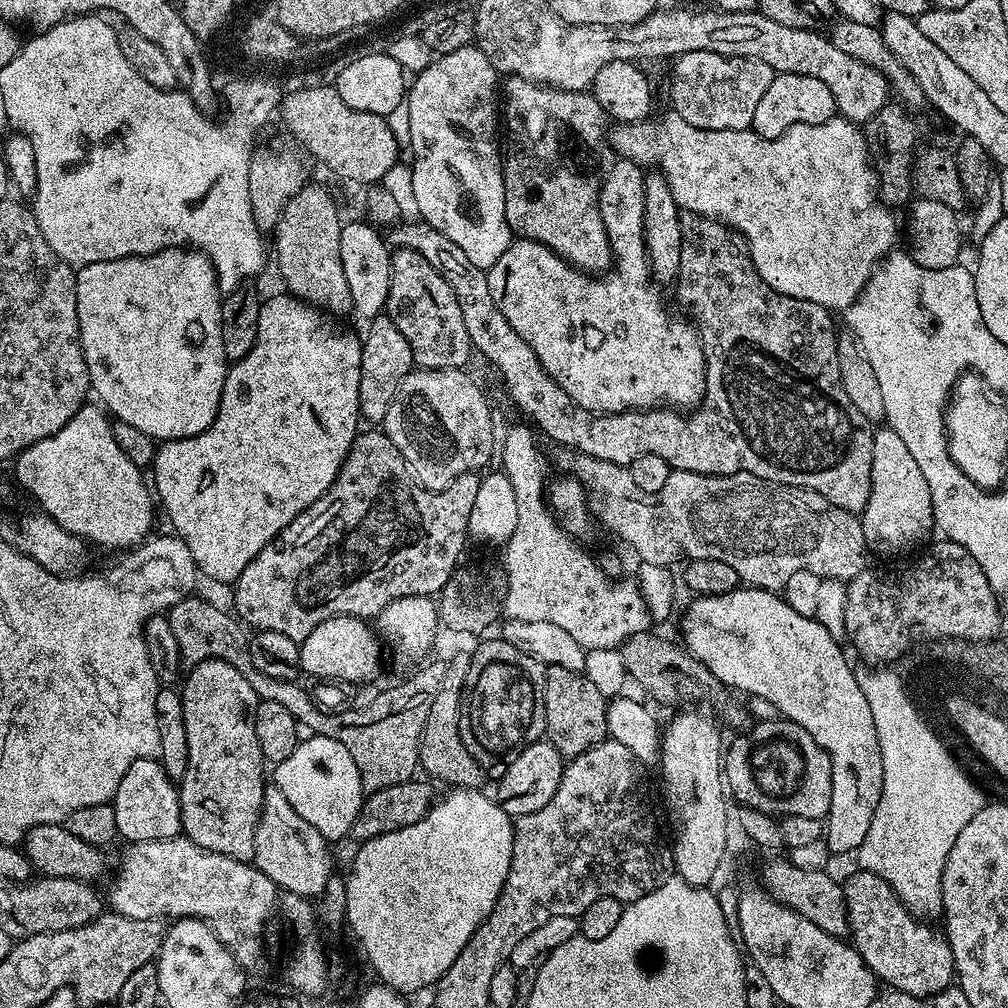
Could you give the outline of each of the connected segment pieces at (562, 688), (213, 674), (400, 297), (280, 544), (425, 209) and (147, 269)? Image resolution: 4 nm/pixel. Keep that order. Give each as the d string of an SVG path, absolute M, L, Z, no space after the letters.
M562 666L549 667L544 677L544 730L547 743L553 744L564 758L580 756L600 744L608 736L608 705L606 697L584 674L571 672Z
M203 660L191 665L187 671L188 677L185 678L184 688L182 687L180 692L182 718L186 718L188 751L186 770L178 780L180 827L183 835L198 846L248 862L254 854L254 816L253 813L248 813L248 808L240 797L240 783L244 780L244 768L240 765L240 759L244 756L244 739L249 739L252 730L250 705L254 700L254 684L249 677L242 675L235 666L225 660Z
M415 247L400 248L391 253L390 286L388 287L388 303L386 315L392 319L394 326L402 330L402 338L410 342L412 359L422 368L458 368L463 369L468 356L464 352L452 352L456 343L465 339L466 333L462 322L462 310L458 310L458 302L454 298L454 290L450 290L450 282L442 272L434 270L430 262Z
M383 430L368 431L372 432L362 433L353 444L351 441L347 445L346 453L348 452L348 457L346 455L343 457L340 471L337 472L335 480L332 481L331 488L308 511L298 514L298 518L294 518L294 522L290 522L290 526L283 528L246 566L246 570L242 570L240 577L234 581L234 587L231 591L233 590L232 600L236 603L237 613L235 612L235 615L245 625L253 624L253 629L256 630L286 634L286 638L294 638L299 642L307 638L310 630L314 630L314 626L318 626L335 616L376 618L388 604L396 599L406 598L407 596L435 597L446 586L446 582L451 579L461 563L460 555L464 552L464 543L469 543L470 540L468 534L470 510L474 510L474 497L478 494L480 476L476 472L463 472L458 474L458 478L454 478L450 482L450 486L446 486L440 492L431 492L429 488L422 488L410 479L404 459L400 457L400 451L396 449L394 442L390 442L387 432Z
M469 46L437 55L413 80L406 103L410 106L410 167L419 219L446 234L474 266L492 268L514 239L506 222L504 166L498 151L497 70L482 49Z
M164 246L147 254L123 256L117 260L90 262L76 272L76 309L78 310L78 326L80 327L80 348L84 351L88 367L88 383L91 391L100 395L99 403L109 413L113 412L116 420L134 426L142 434L153 441L181 440L187 436L196 436L208 428L216 416L220 405L220 395L224 385L224 376L228 373L228 364L222 342L222 314L220 305L222 293L220 282L216 279L216 268L212 265L212 257L192 246Z

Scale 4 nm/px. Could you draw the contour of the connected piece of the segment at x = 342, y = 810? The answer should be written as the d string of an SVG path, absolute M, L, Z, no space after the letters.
M315 734L307 738L301 739L292 753L275 765L274 784L286 794L286 802L294 806L297 816L311 831L335 842L351 833L360 813L362 789L358 766L354 766L354 758L350 758L350 750L342 742Z

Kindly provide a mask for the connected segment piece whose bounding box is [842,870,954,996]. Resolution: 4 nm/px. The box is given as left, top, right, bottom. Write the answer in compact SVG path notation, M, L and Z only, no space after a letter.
M856 870L842 884L842 908L846 913L852 947L883 983L885 980L895 991L911 996L933 996L953 983L954 965L948 941L935 940L908 924L909 917L893 896L892 889L873 872Z

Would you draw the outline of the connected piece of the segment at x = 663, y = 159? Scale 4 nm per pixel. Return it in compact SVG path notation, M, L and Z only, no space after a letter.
M671 110L665 112L665 116L660 116L657 120L645 118L635 120L632 124L617 123L615 125L616 129L613 132L609 131L606 136L611 151L613 148L617 152L615 154L617 157L659 170L666 178L676 203L683 209L698 212L701 216L710 216L731 225L746 241L748 255L752 257L752 265L756 268L756 273L776 292L781 292L783 296L794 296L803 300L818 302L829 310L843 310L848 305L853 304L861 291L862 285L865 283L866 277L873 271L878 261L893 250L894 243L892 243L892 239L896 236L896 220L888 213L891 211L878 199L877 173L868 169L868 150L870 148L862 135L861 129L853 121L833 118L821 124L795 124L786 129L778 138L768 140L765 136L759 136L758 133L747 128L702 130L698 126L690 126L690 122L686 122L676 112Z

